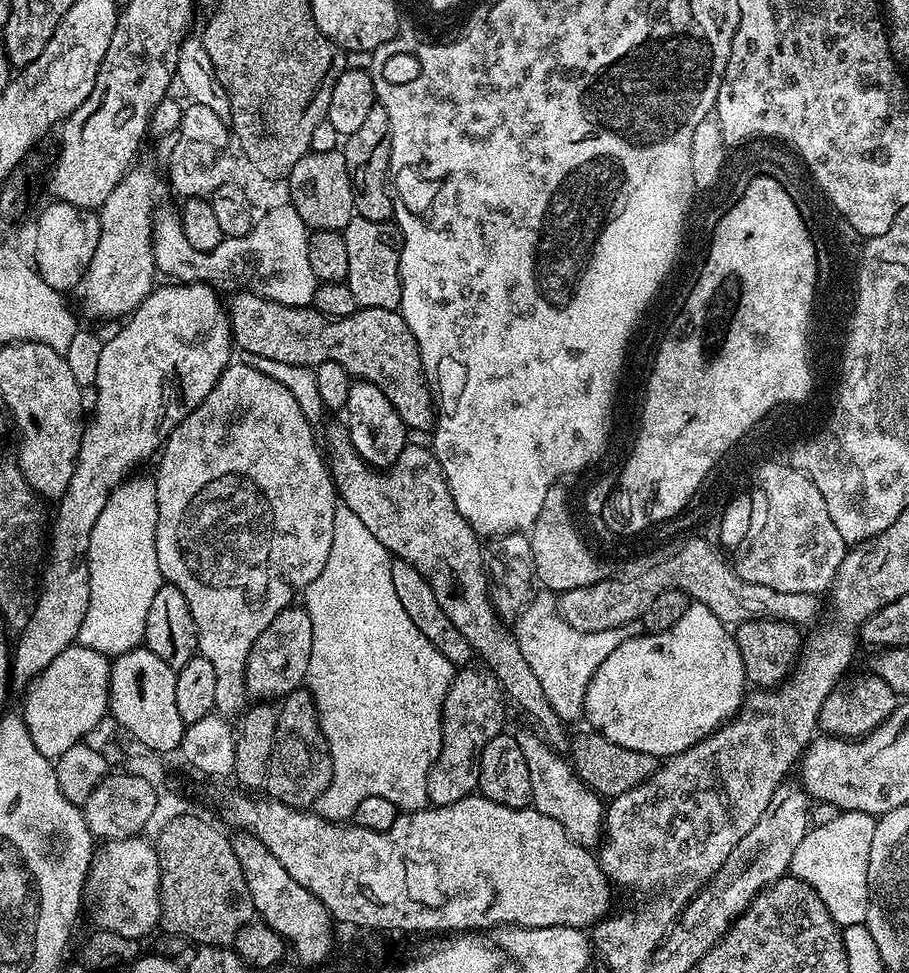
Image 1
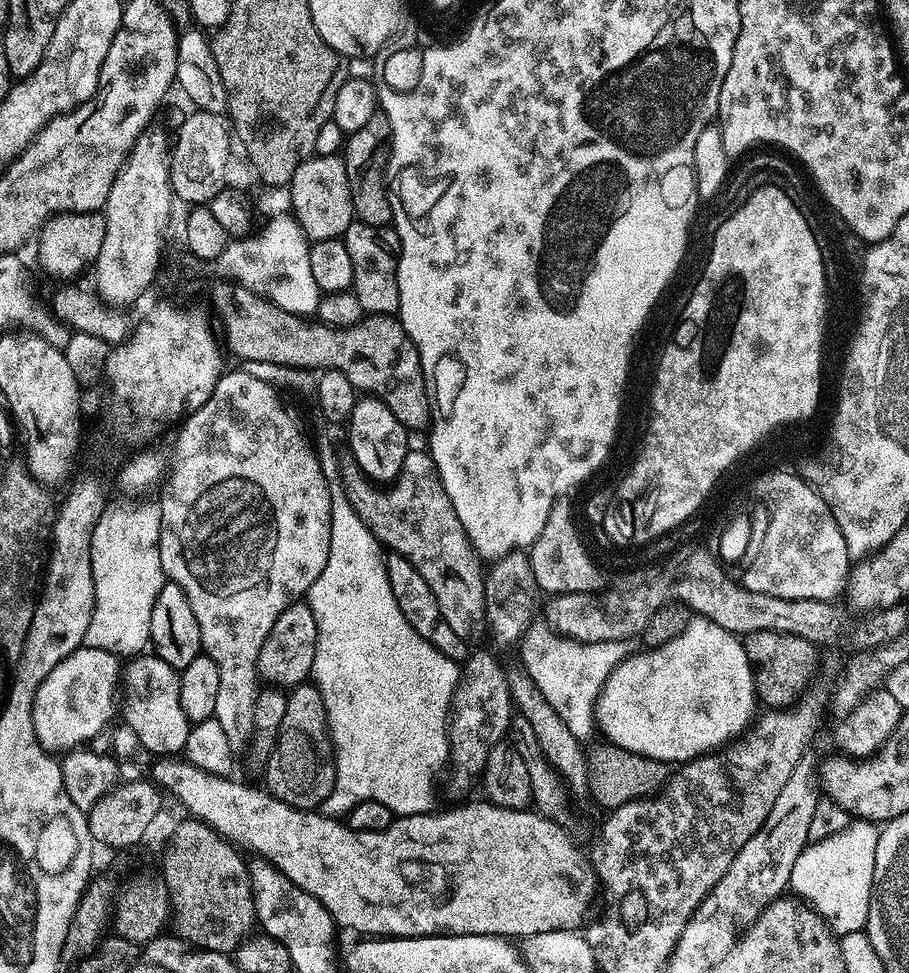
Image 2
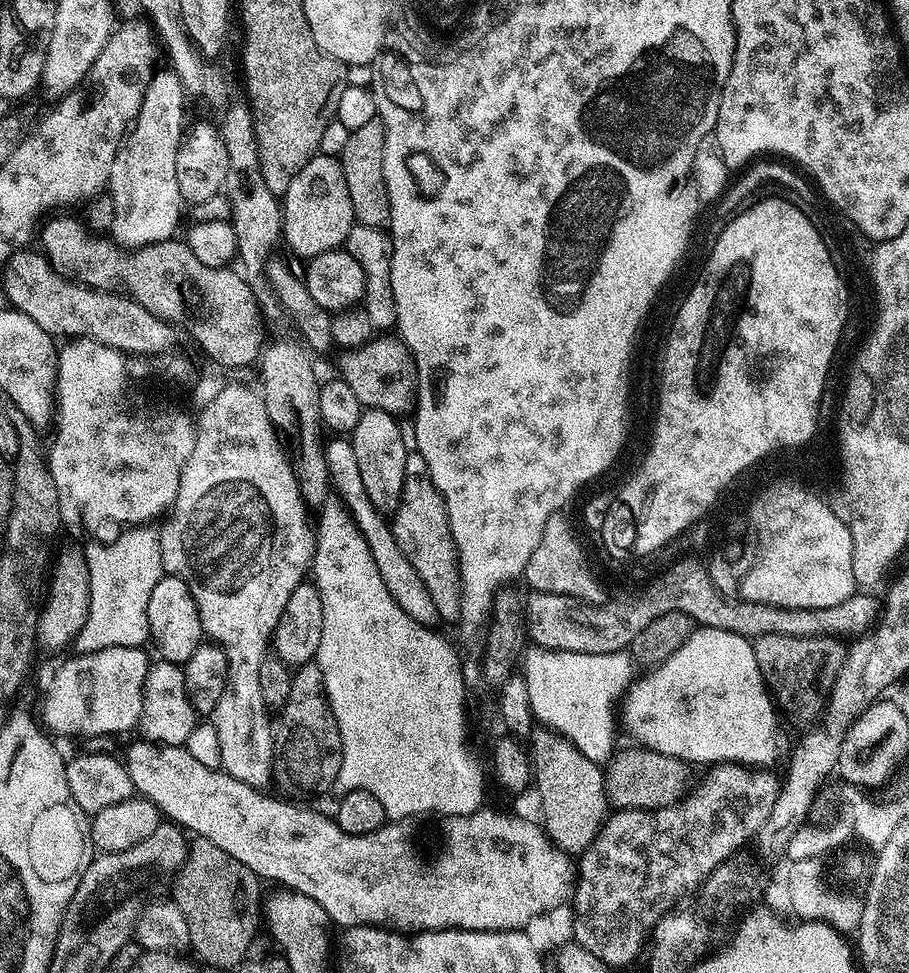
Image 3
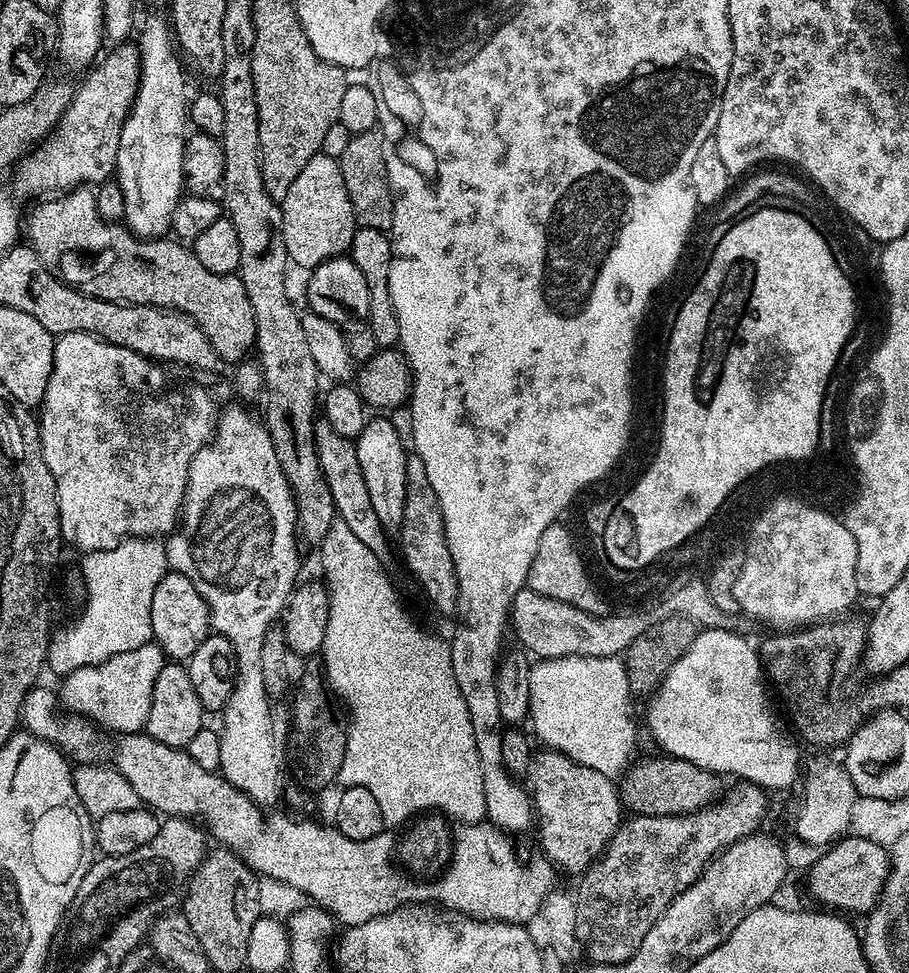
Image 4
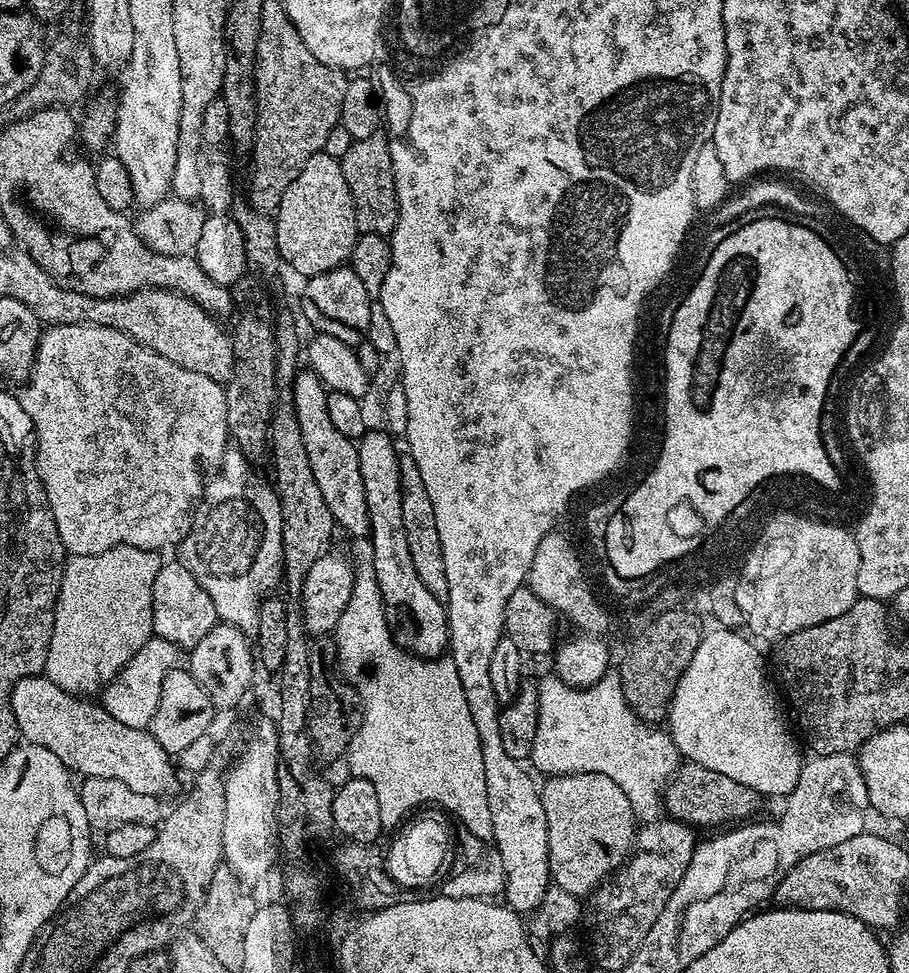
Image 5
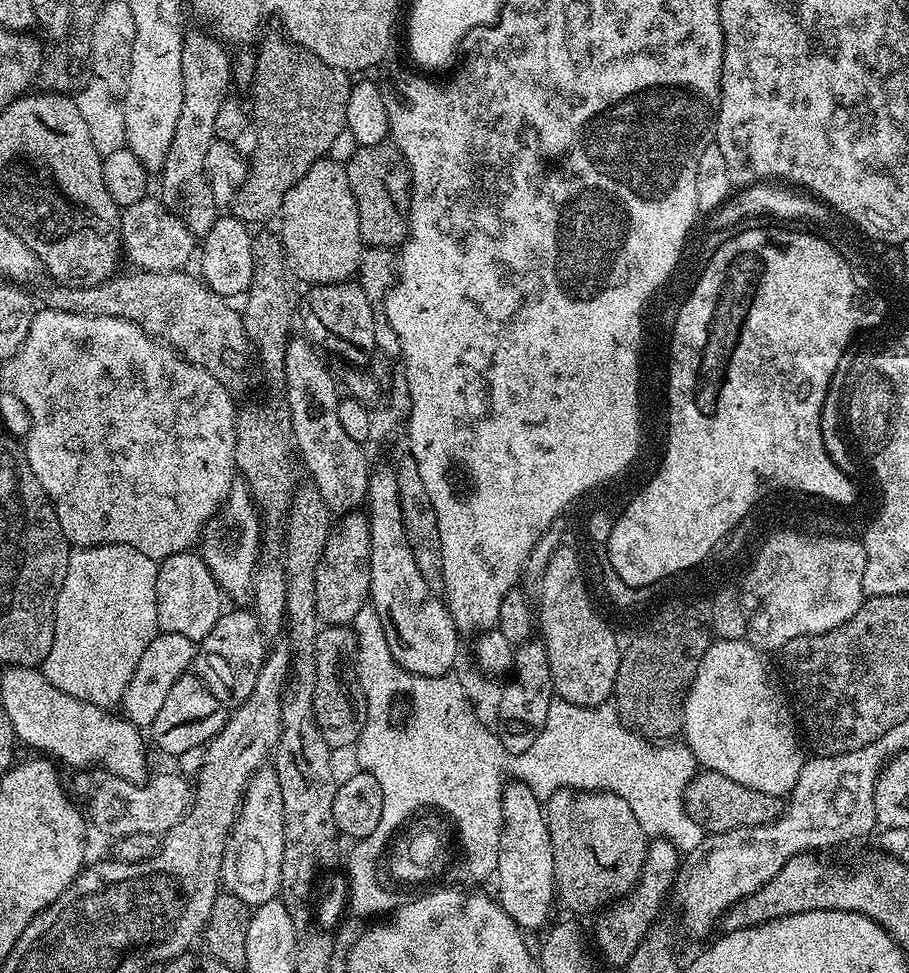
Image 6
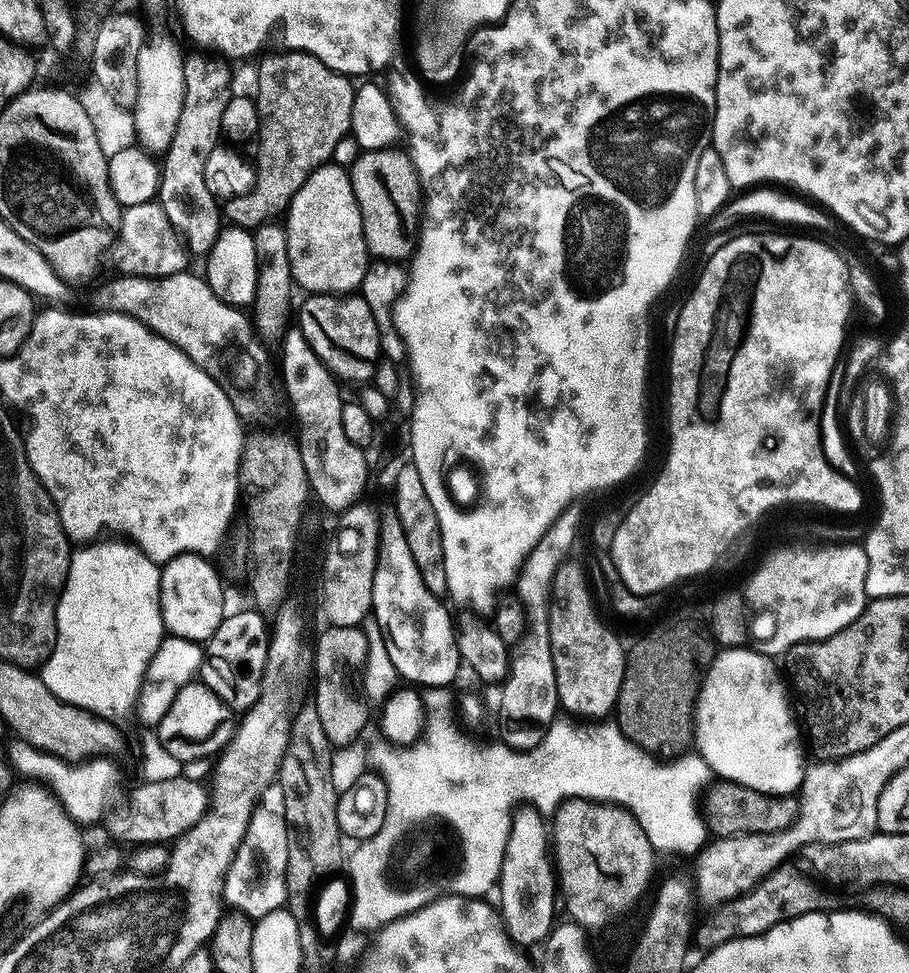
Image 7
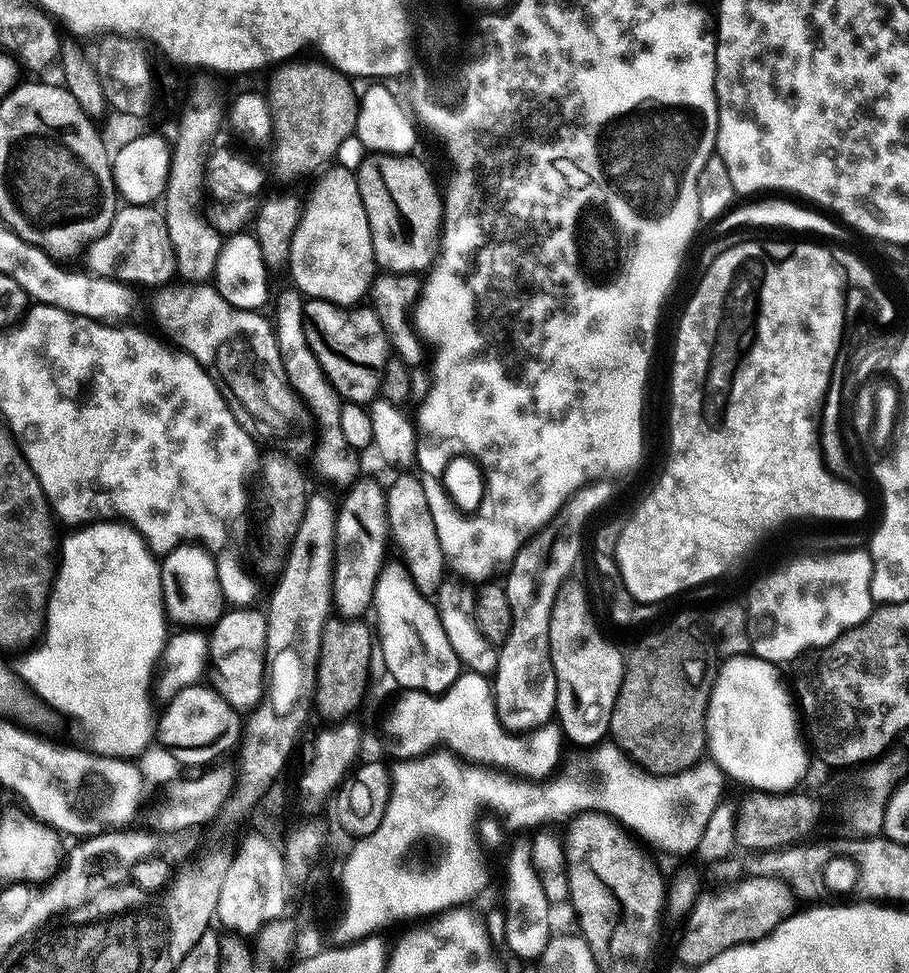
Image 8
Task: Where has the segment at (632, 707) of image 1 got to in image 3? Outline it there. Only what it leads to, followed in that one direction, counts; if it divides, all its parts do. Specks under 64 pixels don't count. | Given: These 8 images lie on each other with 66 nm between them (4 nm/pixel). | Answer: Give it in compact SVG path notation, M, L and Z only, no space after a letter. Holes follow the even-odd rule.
M697 627L686 638L686 642L682 642L682 646L678 646L678 650L674 650L674 654L670 654L670 658L666 658L662 663L655 665L645 676L637 675L635 679L628 685L628 689L622 696L622 705L624 704L624 720L622 716L622 728L633 736L637 745L654 750L658 754L666 754L673 756L679 760L687 762L689 765L704 764L703 766L711 766L713 764L746 764L749 766L768 766L771 760L776 756L776 716L778 717L778 709L771 696L768 695L768 689L764 687L764 679L758 670L758 662L754 658L754 650L752 649L752 640L746 636L738 634L730 634L726 630L714 630L713 628Z

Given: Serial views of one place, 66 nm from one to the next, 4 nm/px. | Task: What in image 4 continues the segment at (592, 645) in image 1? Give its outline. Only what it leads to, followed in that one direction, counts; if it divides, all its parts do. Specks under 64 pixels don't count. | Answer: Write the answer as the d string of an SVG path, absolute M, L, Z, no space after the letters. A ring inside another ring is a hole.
M563 656L553 660L537 659L528 669L530 678L530 694L534 697L534 720L536 716L536 736L541 740L545 749L554 752L565 752L574 762L582 766L590 766L602 774L613 778L619 777L633 763L632 755L636 752L636 724L632 721L632 699L634 693L628 681L628 665L620 656L603 656L594 658L593 656Z

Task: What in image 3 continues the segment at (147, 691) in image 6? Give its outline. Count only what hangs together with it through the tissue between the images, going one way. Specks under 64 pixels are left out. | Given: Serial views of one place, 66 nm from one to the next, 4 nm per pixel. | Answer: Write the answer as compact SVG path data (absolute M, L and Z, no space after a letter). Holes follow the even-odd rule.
M110 646L97 652L72 654L72 657L53 674L52 681L48 684L48 693L44 696L43 727L57 737L112 736L115 732L135 729L142 714L142 694L150 663L150 657L144 651L143 647Z

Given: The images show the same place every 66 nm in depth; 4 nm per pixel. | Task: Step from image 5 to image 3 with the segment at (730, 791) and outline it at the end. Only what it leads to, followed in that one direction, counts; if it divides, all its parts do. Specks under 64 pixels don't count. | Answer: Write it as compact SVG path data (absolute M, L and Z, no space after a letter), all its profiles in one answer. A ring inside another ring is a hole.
M643 746L631 747L624 748L621 752L620 749L613 751L602 768L604 794L613 809L633 808L653 812L676 804L681 796L689 791L688 771L690 768L685 761L666 754L658 754Z

